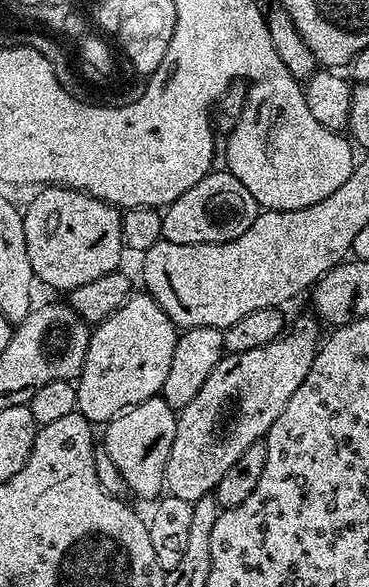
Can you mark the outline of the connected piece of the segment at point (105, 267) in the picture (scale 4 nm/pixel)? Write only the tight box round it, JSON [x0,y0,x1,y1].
[23,186,125,292]

